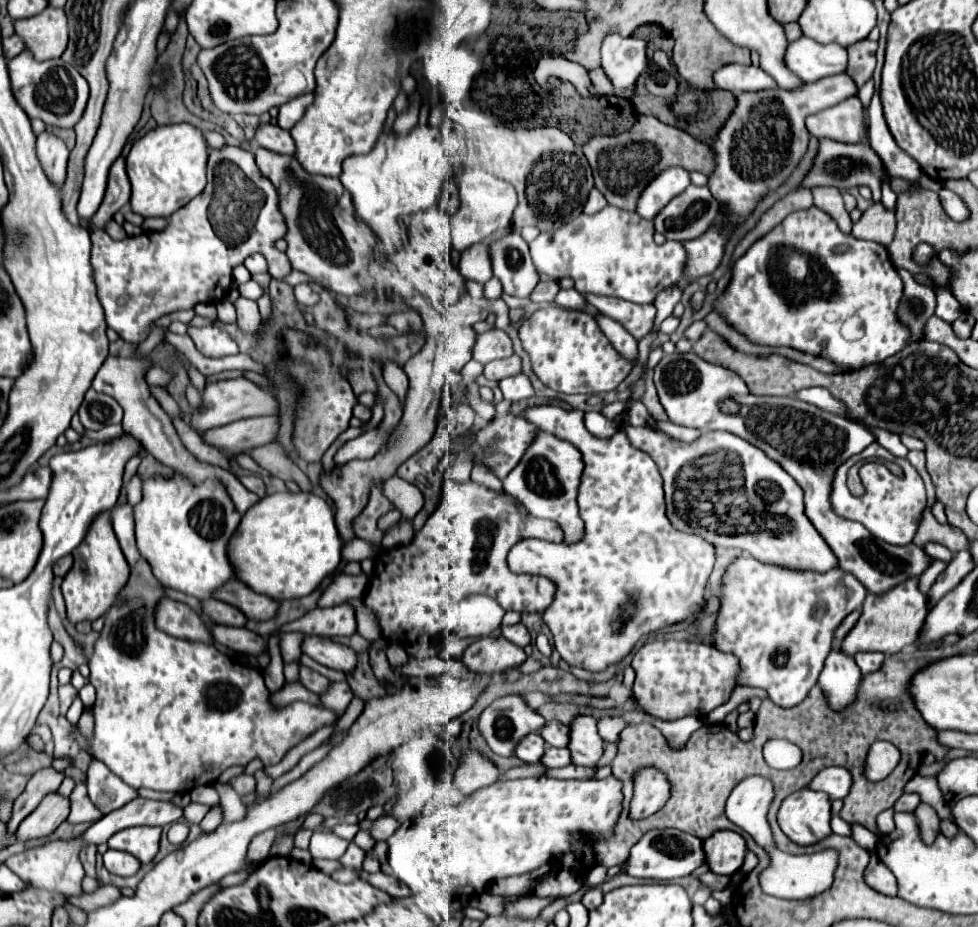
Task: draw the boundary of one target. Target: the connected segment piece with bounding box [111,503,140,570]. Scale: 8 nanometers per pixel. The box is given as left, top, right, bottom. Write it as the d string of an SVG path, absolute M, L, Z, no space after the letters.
M126 503L124 505L115 505L111 509L112 526L122 554L132 570L132 566L136 564L136 558L140 558L138 548L136 548L136 540L134 540L134 517L133 507Z

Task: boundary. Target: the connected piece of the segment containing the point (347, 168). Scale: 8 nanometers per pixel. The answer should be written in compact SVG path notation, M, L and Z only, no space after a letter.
M414 126L408 134L398 136L394 132L382 132L376 140L376 146L368 154L352 154L342 164L342 176L340 182L346 190L350 190L356 206L356 214L364 218L374 234L378 236L378 254L392 254L400 250L406 244L406 230L402 224L402 216L424 210L428 206L434 206L438 202L438 194L442 190L442 182L446 174L450 174L448 158L442 150L442 134L440 128L434 126Z

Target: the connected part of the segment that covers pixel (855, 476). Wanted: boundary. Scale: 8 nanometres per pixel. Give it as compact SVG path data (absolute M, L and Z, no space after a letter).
M860 463L855 464L850 468L847 475L847 485L850 492L855 496L860 496L864 494L865 488L862 485L859 468L861 467Z

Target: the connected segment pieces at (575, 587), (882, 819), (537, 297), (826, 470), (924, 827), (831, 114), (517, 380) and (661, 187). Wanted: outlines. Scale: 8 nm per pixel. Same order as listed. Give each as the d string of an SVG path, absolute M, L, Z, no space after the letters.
M538 406L524 414L524 418L540 430L550 432L560 440L568 440L580 450L584 470L580 478L578 506L580 518L586 524L586 536L582 542L572 546L566 546L563 542L555 544L536 538L526 539L510 550L508 566L512 572L546 576L556 584L554 602L542 614L544 624L554 636L554 646L570 666L598 672L620 662L642 636L680 624L688 618L696 618L706 608L704 592L716 562L716 550L710 542L696 534L674 530L666 518L662 478L654 460L634 448L624 432L616 432L606 440L592 436L584 426L582 416L584 412L580 410L568 412L558 406Z
M886 810L878 816L878 828L882 834L888 834L894 830L894 810Z
M538 284L536 290L532 292L532 300L534 302L552 302L554 296L558 294L558 286L556 284Z
M674 352L664 356L654 370L654 384L660 402L674 424L698 430L732 432L778 462L802 486L806 516L832 548L840 568L854 574L866 590L884 594L896 584L912 578L912 574L920 576L924 572L924 566L920 566L920 548L916 544L892 546L872 536L858 522L840 518L828 502L836 466L846 462L850 456L860 454L876 440L862 424L796 398L752 396L738 374L722 366L708 364L694 352Z
M920 804L914 810L914 816L918 820L918 834L920 834L922 842L932 844L936 840L936 836L940 834L940 820L938 820L936 810L928 804Z
M846 98L844 102L830 106L818 114L812 114L806 118L806 128L812 136L816 138L830 138L836 142L848 142L856 144L864 136L864 126L862 126L864 110L858 100Z
M518 374L518 376L512 376L512 378L504 378L500 382L500 390L502 390L504 398L510 400L510 402L520 402L524 398L534 396L534 388L532 388L528 376L524 376L524 374Z
M670 166L668 170L662 170L646 188L644 194L640 194L640 202L636 202L636 212L642 218L652 220L660 208L664 208L674 196L684 192L690 184L690 176L684 168Z

